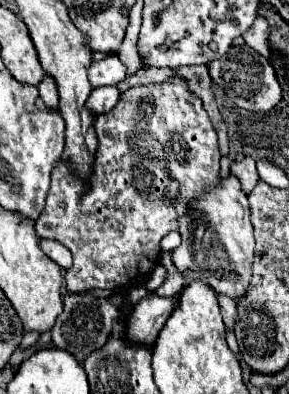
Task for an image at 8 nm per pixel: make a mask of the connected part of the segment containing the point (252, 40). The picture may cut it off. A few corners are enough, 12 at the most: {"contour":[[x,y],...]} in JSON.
{"contour":[[257,16],[243,34],[247,46],[269,58],[271,24]]}

